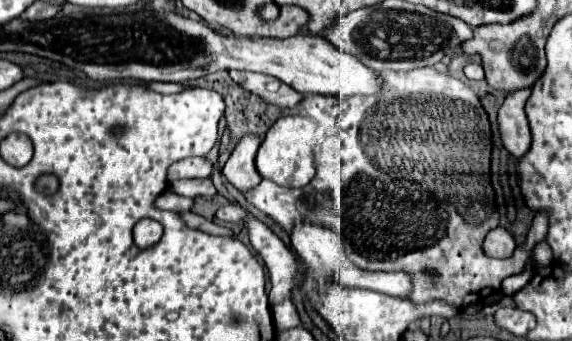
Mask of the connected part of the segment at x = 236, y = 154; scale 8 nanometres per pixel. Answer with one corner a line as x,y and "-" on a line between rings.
255,134
243,136
223,166
223,176
239,190
249,190
261,182
261,176
255,168
255,154
259,144
261,144
259,136

